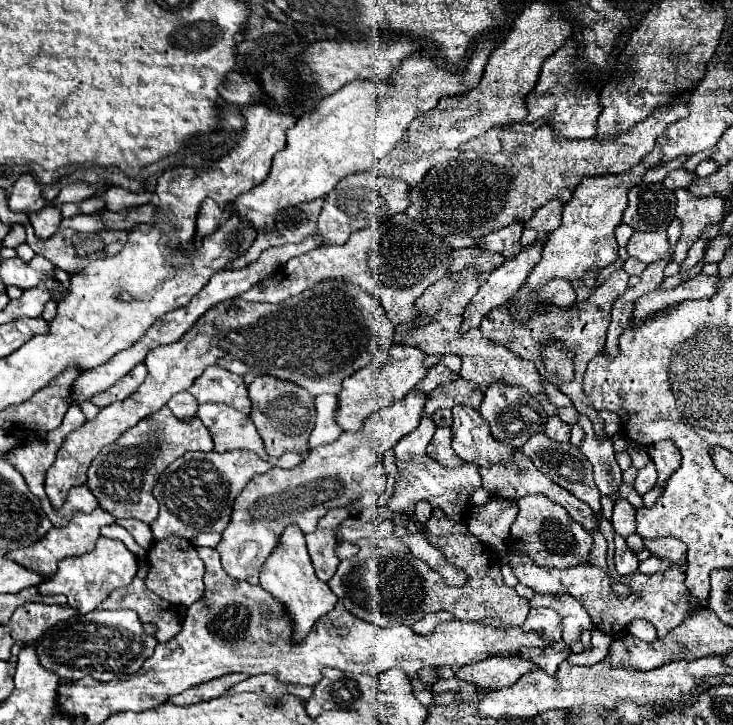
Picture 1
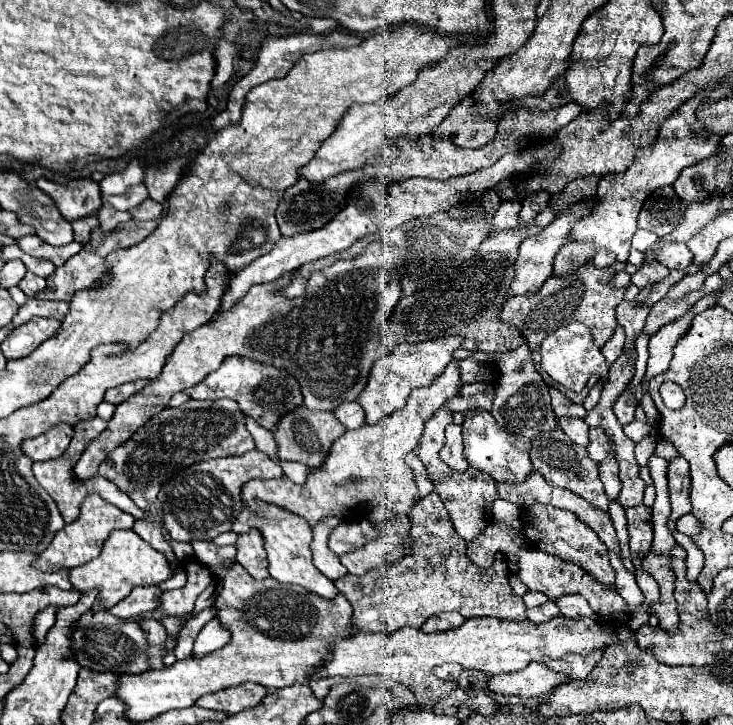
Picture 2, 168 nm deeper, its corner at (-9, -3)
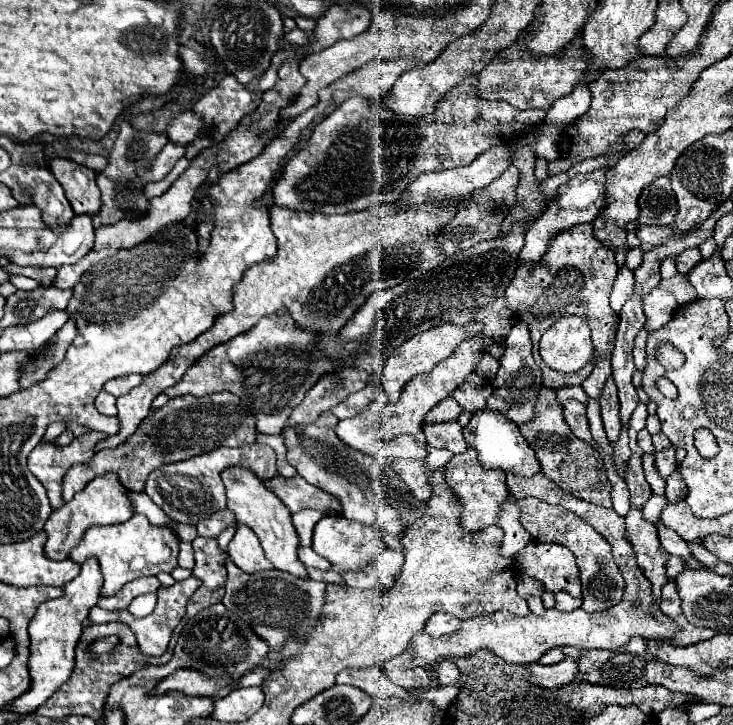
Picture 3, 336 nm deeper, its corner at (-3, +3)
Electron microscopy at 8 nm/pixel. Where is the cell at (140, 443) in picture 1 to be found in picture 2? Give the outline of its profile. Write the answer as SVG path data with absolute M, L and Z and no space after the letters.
M216 399L216 401L188 401L176 409L166 407L162 413L154 415L146 425L142 425L124 445L114 449L100 465L98 475L116 483L140 509L148 509L150 517L146 521L136 521L134 531L154 545L160 553L174 559L170 545L164 541L160 533L162 509L156 497L156 487L164 483L168 473L188 467L200 461L216 459L216 457L232 457L242 455L254 449L254 441L246 431L244 413L240 405L232 399Z

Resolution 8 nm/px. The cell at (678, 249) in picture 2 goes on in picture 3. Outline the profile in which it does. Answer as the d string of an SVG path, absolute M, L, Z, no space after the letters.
M686 249L676 257L676 267L678 267L680 273L686 275L694 267L694 263L698 263L700 259L702 259L702 255L700 255L698 249Z

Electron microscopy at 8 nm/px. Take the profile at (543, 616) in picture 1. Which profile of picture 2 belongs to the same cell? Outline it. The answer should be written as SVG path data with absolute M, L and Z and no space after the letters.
M546 601L546 603L540 605L540 607L528 609L528 615L526 615L526 617L528 617L532 623L544 623L544 621L550 621L552 617L556 617L556 615L560 615L556 603L554 603L554 601Z

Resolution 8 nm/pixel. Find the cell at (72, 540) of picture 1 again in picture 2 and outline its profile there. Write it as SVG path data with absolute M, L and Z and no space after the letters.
M90 493L82 507L80 507L80 515L76 521L72 523L66 523L64 529L60 529L50 547L34 561L34 567L40 569L40 571L58 571L62 567L66 569L72 569L72 567L78 567L82 563L88 563L92 561L94 557L98 557L98 553L102 551L102 545L106 541L106 537L114 531L114 529L132 529L134 525L134 517L130 513L124 513L122 509L118 509L116 505L112 503L106 503L100 495L96 493Z

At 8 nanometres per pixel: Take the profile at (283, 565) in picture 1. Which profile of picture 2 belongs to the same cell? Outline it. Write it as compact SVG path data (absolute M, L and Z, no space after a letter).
M256 501L258 509L252 511L244 505L238 521L234 523L234 531L240 533L244 531L244 527L256 527L262 537L264 537L264 549L268 555L268 571L270 575L280 581L280 583L296 583L302 585L304 589L310 589L314 593L318 593L320 597L332 599L338 591L334 589L334 583L330 579L326 579L322 573L318 573L318 569L314 569L312 565L312 551L310 551L310 543L312 543L312 529L306 523L306 519L278 507L278 505L270 505L264 501Z

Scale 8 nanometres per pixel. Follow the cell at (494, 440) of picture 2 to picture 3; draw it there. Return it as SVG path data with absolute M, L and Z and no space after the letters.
M476 411L470 419L470 423L464 427L464 439L468 443L470 449L474 449L478 453L478 461L484 469L502 469L504 473L512 473L512 475L520 475L520 477L532 477L540 471L538 459L534 455L534 451L528 447L526 439L522 437L518 425L510 419L506 419L506 415L498 413L498 411Z

